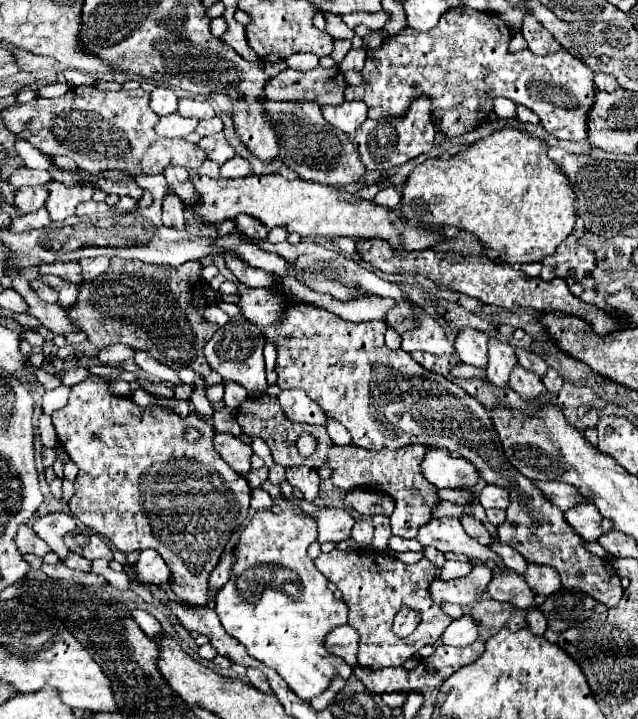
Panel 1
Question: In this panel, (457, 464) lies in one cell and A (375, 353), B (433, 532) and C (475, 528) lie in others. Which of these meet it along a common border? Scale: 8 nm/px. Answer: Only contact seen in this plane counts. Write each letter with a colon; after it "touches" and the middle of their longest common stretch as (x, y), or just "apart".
A: touches (461, 457)
B: apart
C: apart

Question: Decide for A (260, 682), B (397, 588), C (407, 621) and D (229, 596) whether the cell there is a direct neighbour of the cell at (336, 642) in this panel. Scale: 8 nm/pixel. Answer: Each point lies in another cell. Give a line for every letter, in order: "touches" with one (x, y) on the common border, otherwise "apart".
A: apart
B: touches (358, 642)
C: apart
D: touches (334, 653)

